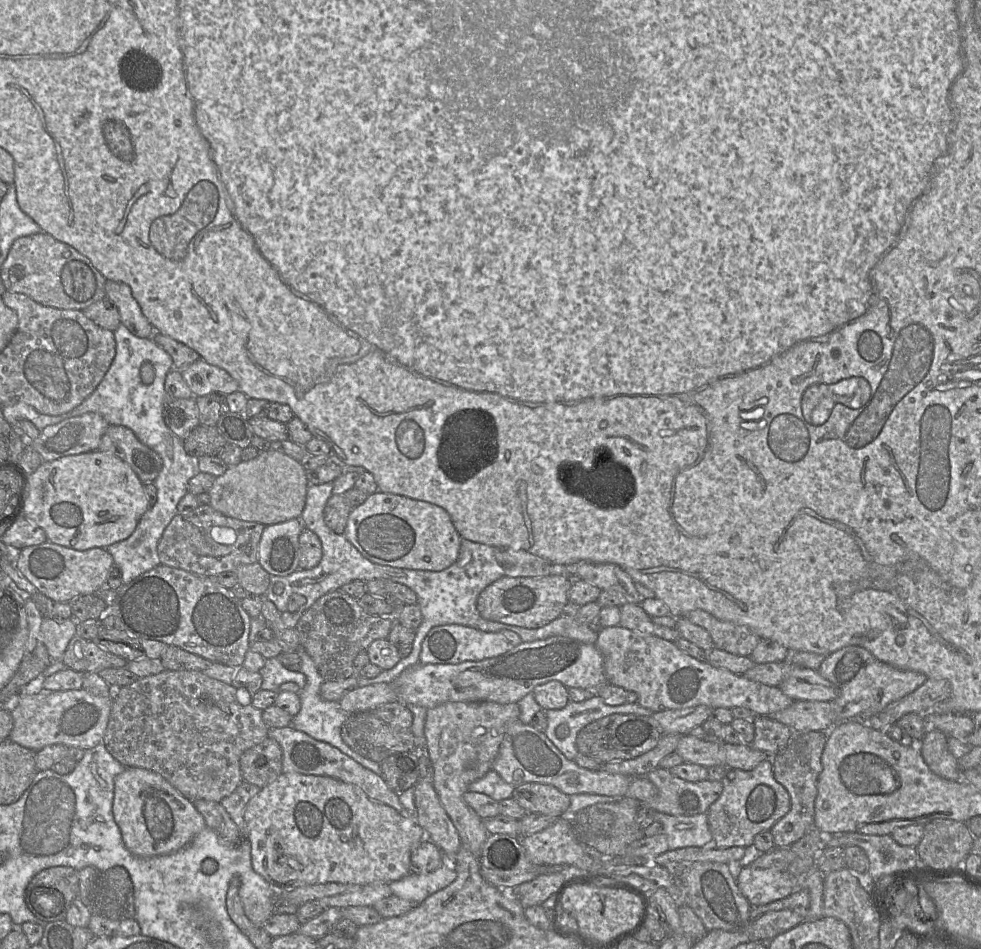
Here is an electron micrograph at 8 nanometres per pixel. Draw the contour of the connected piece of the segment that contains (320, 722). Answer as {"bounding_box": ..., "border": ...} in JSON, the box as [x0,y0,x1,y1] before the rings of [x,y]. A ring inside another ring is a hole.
{"bounding_box":[291,647,382,777],"border":[[[299,647],[296,653],[301,657],[302,665],[301,672],[306,676],[306,684],[300,689],[299,696],[301,701],[300,711],[292,718],[291,725],[294,729],[304,732],[310,737],[328,743],[329,745],[337,748],[343,754],[347,755],[355,762],[374,772],[381,777],[382,771],[380,765],[369,759],[362,757],[348,747],[341,738],[341,726],[346,720],[348,713],[345,712],[337,701],[328,701],[322,698],[320,688],[325,681],[318,672],[313,659],[305,652],[304,649]]]}

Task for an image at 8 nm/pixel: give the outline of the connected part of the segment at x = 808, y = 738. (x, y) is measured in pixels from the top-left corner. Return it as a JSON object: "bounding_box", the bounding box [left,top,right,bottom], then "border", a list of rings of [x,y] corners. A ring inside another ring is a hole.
{"bounding_box":[770,731,827,847],"border":[[[822,731],[793,732],[783,749],[771,758],[774,778],[790,797],[789,811],[770,829],[775,847],[790,847],[814,826],[817,781],[822,771],[821,756],[826,738],[827,734]]]}

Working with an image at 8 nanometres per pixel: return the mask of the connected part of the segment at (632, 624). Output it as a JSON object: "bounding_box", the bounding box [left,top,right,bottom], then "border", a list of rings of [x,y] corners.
{"bounding_box":[619,603,681,642],"border":[[[625,603],[620,607],[620,611],[619,625],[621,627],[643,635],[654,635],[672,642],[681,637],[676,627],[671,628],[654,623],[652,617],[639,604]]]}

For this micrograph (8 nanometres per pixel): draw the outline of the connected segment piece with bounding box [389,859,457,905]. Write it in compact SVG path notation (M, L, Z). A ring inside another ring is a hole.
M446 859L446 862L433 872L410 873L400 880L390 882L389 887L393 896L418 905L433 893L450 885L456 877L454 866Z

